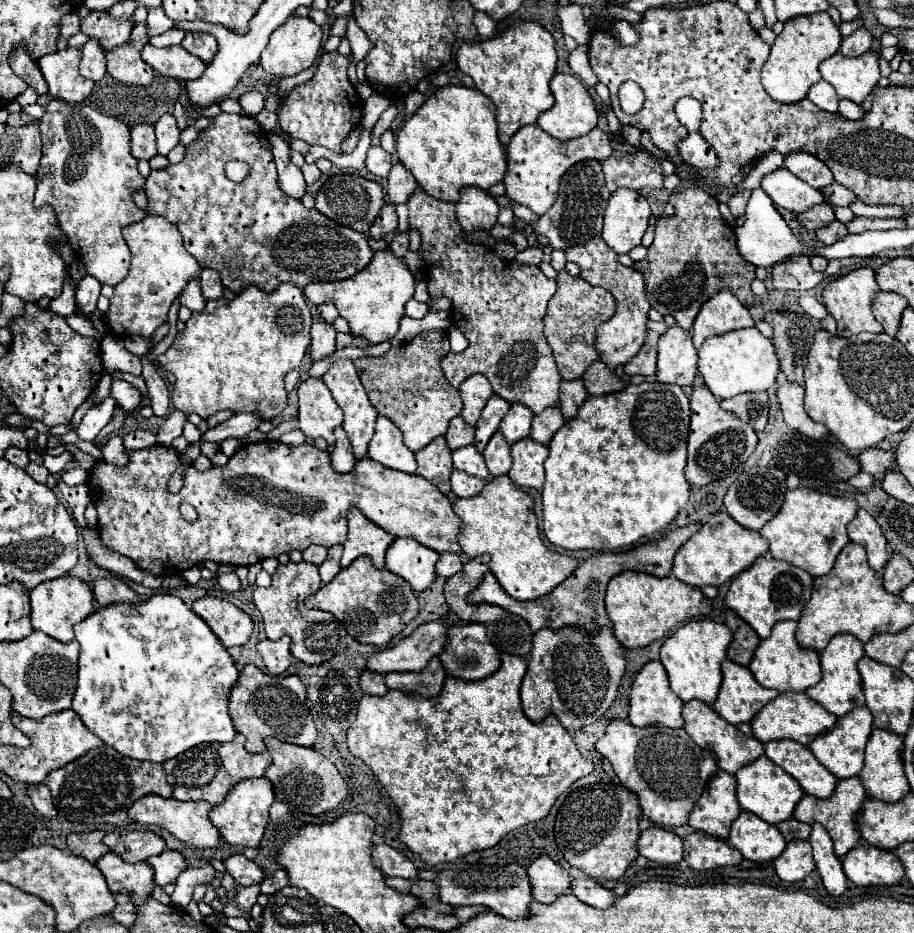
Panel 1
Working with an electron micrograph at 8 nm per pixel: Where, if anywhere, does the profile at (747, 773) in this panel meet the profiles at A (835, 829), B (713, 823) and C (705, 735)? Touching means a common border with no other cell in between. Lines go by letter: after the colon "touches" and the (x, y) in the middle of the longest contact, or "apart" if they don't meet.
A: touches (796, 805)
B: touches (735, 792)
C: touches (748, 763)

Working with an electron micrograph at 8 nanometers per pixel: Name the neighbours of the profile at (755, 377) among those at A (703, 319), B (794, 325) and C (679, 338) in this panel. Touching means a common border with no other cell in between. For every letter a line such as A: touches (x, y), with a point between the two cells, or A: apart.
A: touches (724, 333)
B: touches (776, 355)
C: touches (697, 364)

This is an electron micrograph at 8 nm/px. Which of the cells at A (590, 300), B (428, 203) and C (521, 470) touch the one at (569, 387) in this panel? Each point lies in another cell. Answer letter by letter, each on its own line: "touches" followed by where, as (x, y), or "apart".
A: touches (572, 380)
B: touches (559, 392)
C: apart

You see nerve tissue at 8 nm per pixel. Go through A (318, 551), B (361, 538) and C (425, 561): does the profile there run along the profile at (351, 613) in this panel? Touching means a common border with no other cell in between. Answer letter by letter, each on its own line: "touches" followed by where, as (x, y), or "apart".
A: apart
B: touches (366, 556)
C: touches (402, 578)

